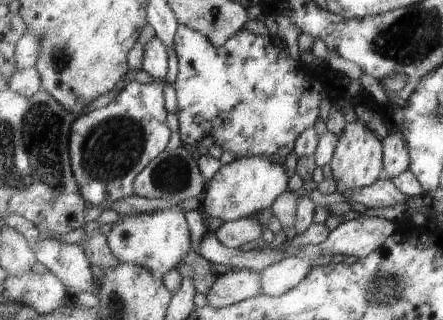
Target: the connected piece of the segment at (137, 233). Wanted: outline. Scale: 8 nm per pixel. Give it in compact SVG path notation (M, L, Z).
M171 207L152 215L127 215L113 224L107 233L109 246L124 263L133 263L162 277L177 270L184 258L194 250L186 213L180 207Z

